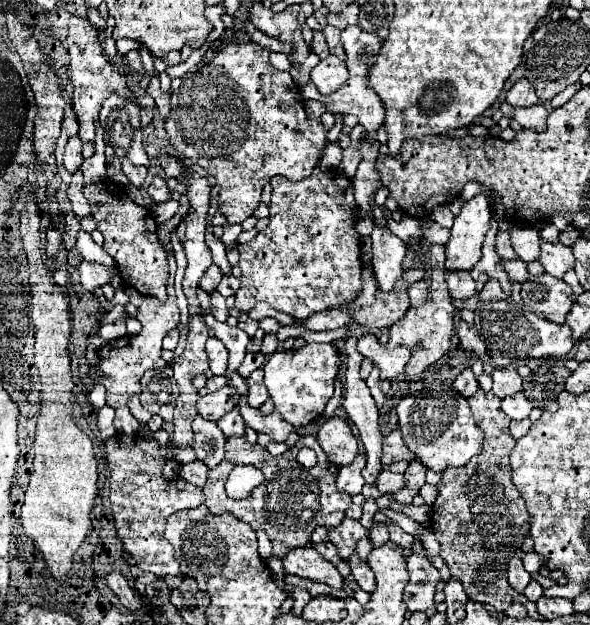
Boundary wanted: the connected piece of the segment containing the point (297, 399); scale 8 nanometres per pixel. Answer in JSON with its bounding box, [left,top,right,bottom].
[265,343,340,427]

